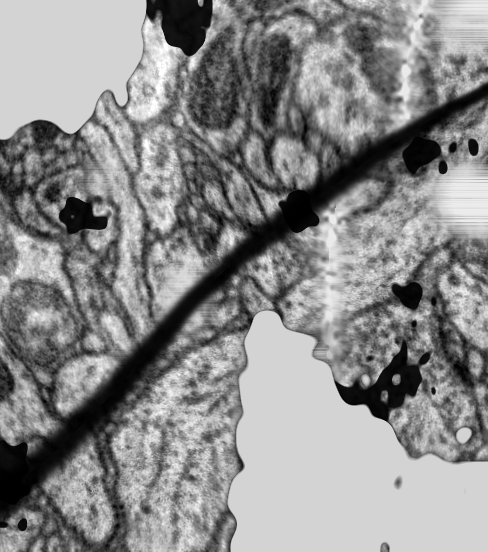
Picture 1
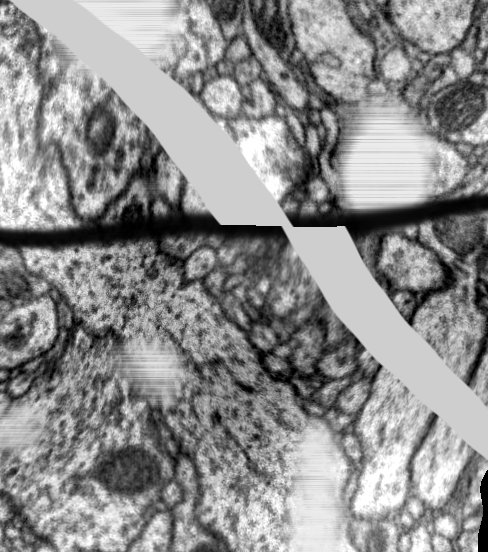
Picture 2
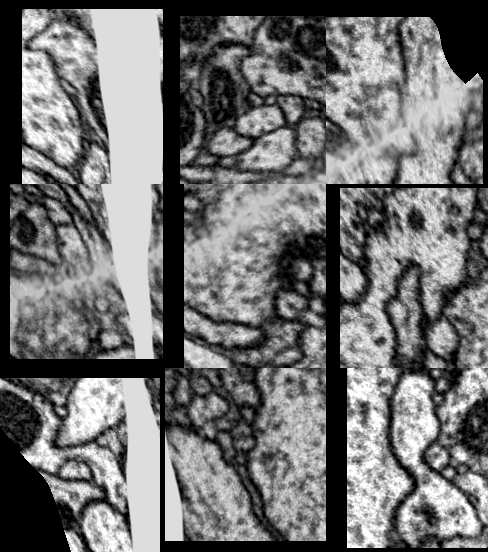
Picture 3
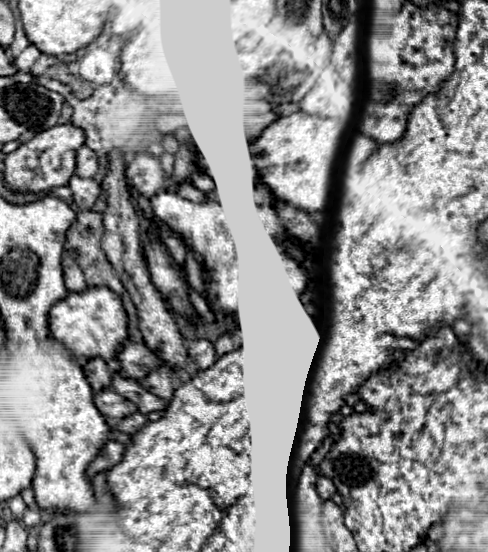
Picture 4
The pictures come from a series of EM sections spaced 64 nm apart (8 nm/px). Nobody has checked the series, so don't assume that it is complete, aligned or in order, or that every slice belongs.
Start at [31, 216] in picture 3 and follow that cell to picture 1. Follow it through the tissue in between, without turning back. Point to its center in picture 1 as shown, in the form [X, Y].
[61, 195]

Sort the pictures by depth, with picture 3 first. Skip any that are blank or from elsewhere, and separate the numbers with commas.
3, 1, 2, 4

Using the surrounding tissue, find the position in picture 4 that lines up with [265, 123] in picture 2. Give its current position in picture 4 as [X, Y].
[314, 126]

